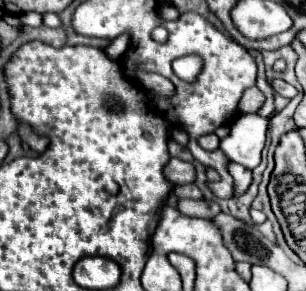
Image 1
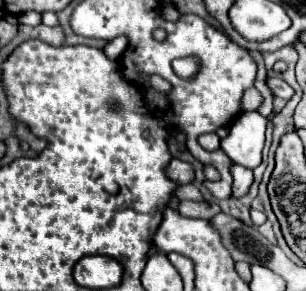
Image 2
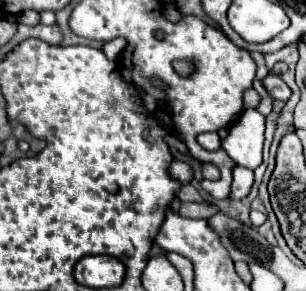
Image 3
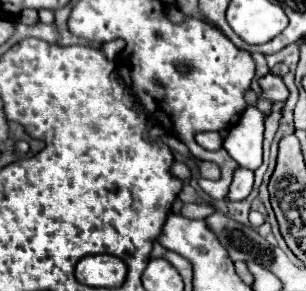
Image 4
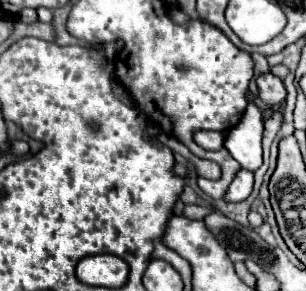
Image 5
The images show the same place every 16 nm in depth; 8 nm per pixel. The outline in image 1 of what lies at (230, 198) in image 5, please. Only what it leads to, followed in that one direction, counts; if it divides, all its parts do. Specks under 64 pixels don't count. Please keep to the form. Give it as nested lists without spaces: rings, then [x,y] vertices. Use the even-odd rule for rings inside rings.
[[[232,162],[230,164],[230,174],[234,178],[234,188],[236,188],[234,196],[242,196],[250,188],[250,184],[252,184],[252,172],[248,168],[238,166],[236,162]]]

